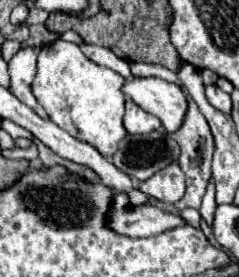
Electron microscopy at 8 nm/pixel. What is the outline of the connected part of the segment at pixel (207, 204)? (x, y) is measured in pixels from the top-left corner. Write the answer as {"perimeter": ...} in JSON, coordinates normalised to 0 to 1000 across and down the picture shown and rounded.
{"perimeter":[[[879,657],[879,664],[870,664],[870,693],[862,693],[854,722],[845,722],[845,751],[837,751],[845,787],[854,787],[879,816],[887,816],[887,773],[895,773],[895,758],[904,758],[904,729],[895,729],[895,664]]]}

